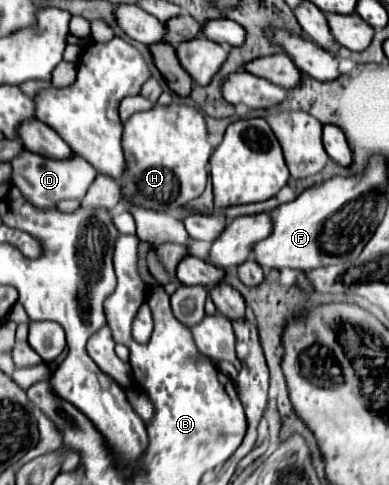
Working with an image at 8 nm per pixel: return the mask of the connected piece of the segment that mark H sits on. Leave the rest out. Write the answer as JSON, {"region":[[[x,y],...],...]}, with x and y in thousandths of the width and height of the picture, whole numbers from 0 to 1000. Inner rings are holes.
{"region":[[[437,214],[350,231],[319,252],[314,301],[334,342],[314,400],[339,416],[386,425],[386,433],[427,437],[427,429],[473,425],[524,396],[545,301],[535,293],[530,247],[499,219]]]}

